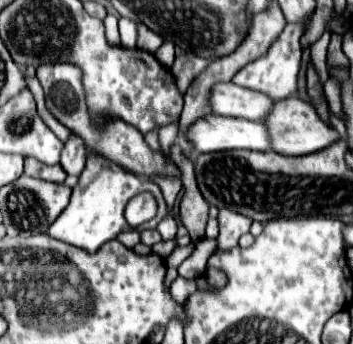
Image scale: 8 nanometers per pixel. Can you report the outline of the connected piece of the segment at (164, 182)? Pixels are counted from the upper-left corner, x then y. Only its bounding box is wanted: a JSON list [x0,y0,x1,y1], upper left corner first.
[151,176,182,208]

